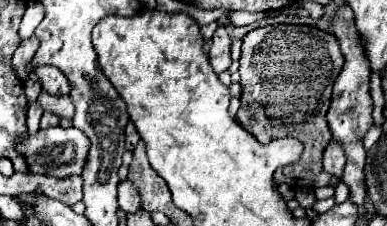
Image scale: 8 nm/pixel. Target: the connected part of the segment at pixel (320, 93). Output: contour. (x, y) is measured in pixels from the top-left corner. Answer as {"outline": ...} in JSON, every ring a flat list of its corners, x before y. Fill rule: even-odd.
{"outline":[[267,25,267,27,259,27,249,31,243,37,243,45,241,45,241,61,239,61,239,73,241,73,241,107,235,115,237,123,243,125,249,133,255,135,255,139,259,143,271,143,273,139,281,139,281,137,295,137,303,143,303,153,299,157,297,163,285,167,285,169,277,169,273,175,275,185,289,185,291,189,297,187,337,187,339,179,333,179,333,175,329,175,323,165,321,165,321,157,323,151,331,139,331,131,327,127,327,109,331,103,331,89,333,83,337,79,337,75,343,69,343,53,339,49,339,43,333,35,315,29,315,27,307,27,307,25]]}

